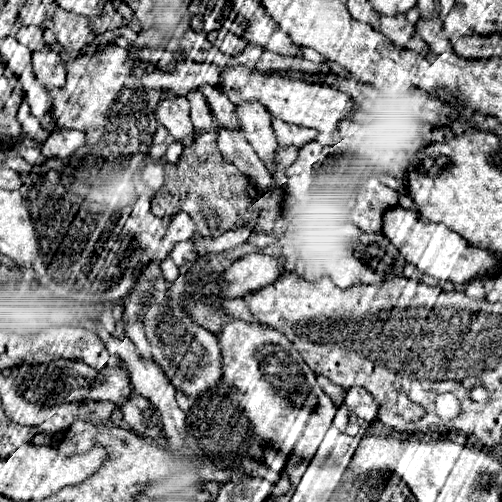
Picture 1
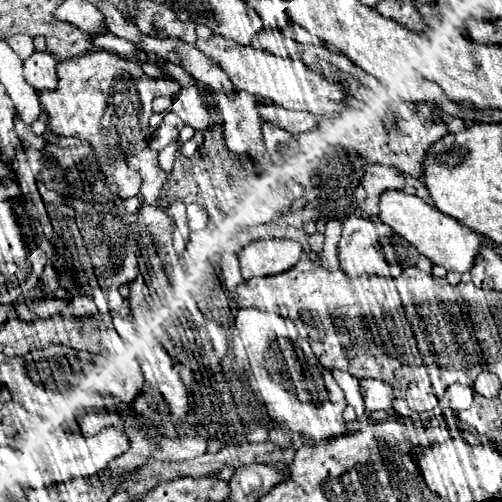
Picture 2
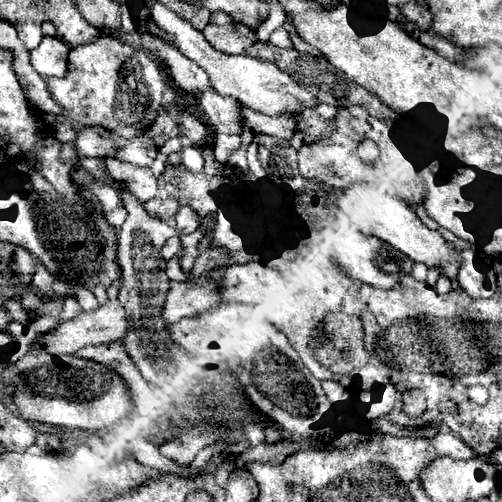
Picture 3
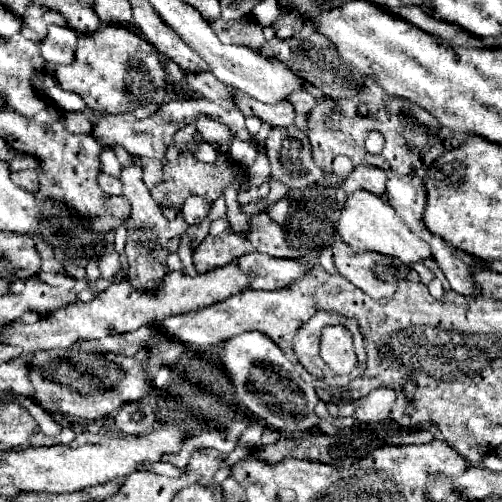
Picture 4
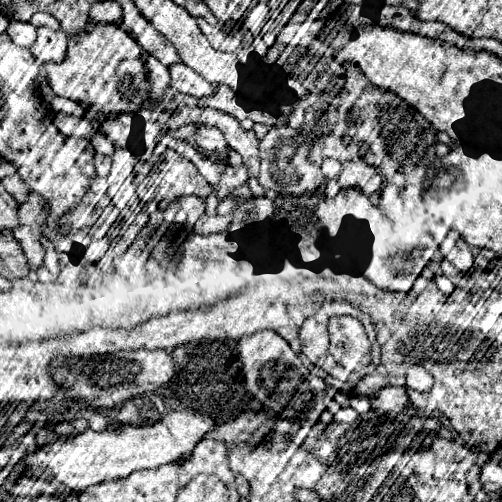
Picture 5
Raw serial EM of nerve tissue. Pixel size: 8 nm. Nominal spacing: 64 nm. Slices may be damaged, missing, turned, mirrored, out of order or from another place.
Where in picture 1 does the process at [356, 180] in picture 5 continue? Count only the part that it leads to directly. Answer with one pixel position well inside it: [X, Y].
[372, 199]

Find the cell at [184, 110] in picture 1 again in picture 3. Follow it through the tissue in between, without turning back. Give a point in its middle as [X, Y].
[197, 133]

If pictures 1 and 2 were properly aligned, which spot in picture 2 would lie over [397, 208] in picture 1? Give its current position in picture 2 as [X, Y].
[406, 199]

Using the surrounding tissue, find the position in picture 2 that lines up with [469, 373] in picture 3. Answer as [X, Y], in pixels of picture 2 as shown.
[479, 363]

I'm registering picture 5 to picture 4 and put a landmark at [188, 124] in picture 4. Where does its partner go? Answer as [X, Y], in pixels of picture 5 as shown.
[178, 128]

